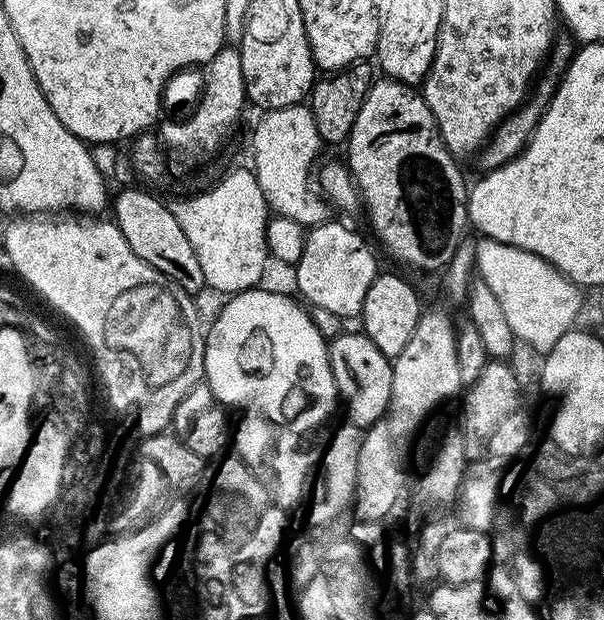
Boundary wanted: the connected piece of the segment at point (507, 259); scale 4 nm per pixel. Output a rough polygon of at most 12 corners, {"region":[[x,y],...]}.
{"region":[[481,237],[476,276],[514,338],[548,353],[582,290],[531,251]]}

